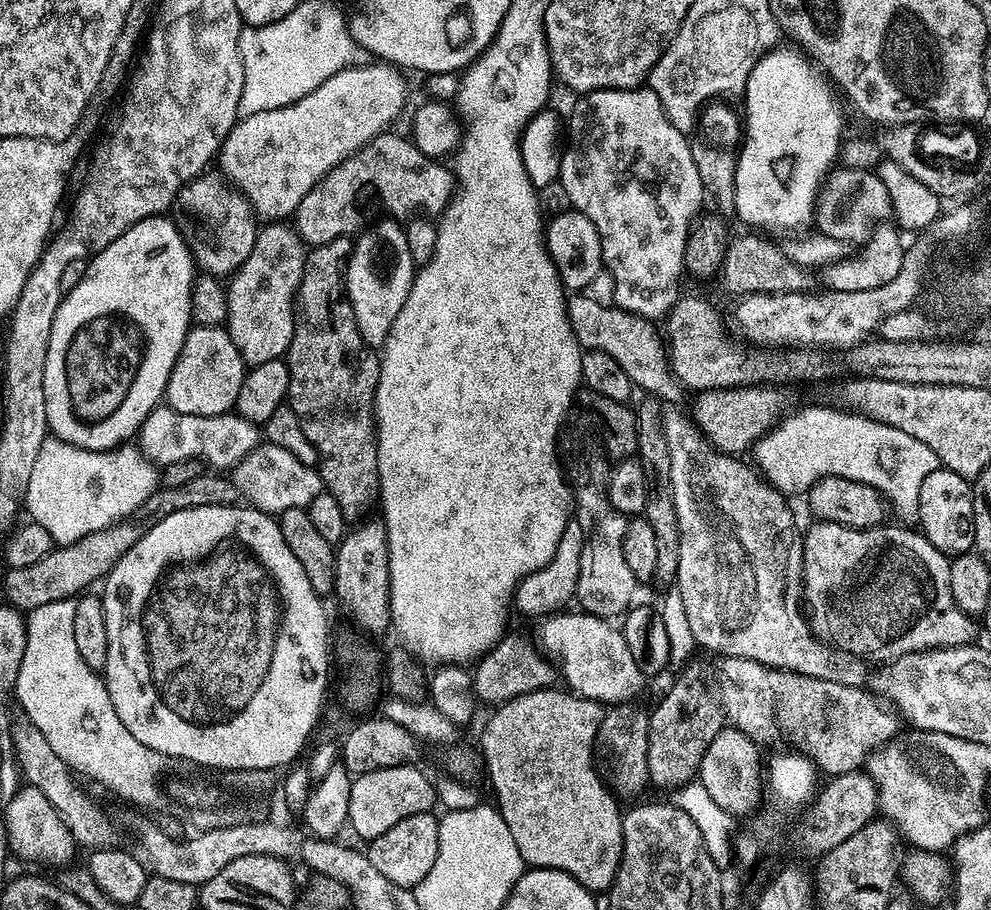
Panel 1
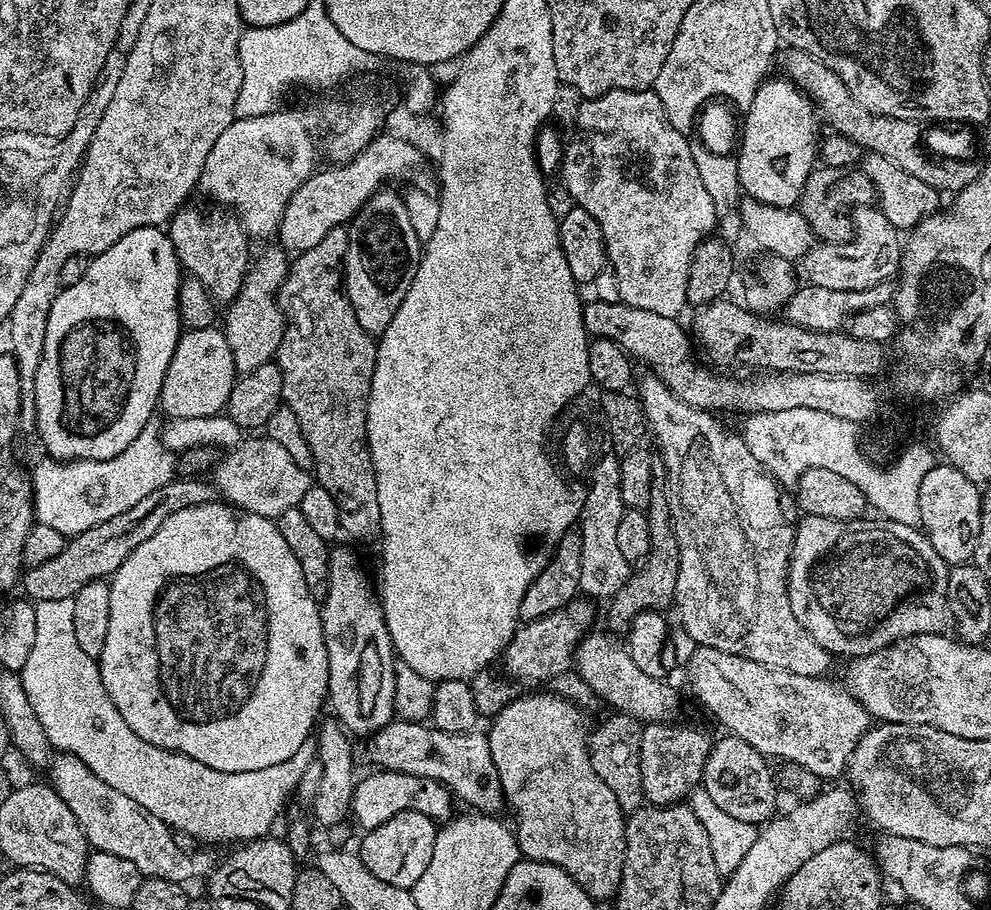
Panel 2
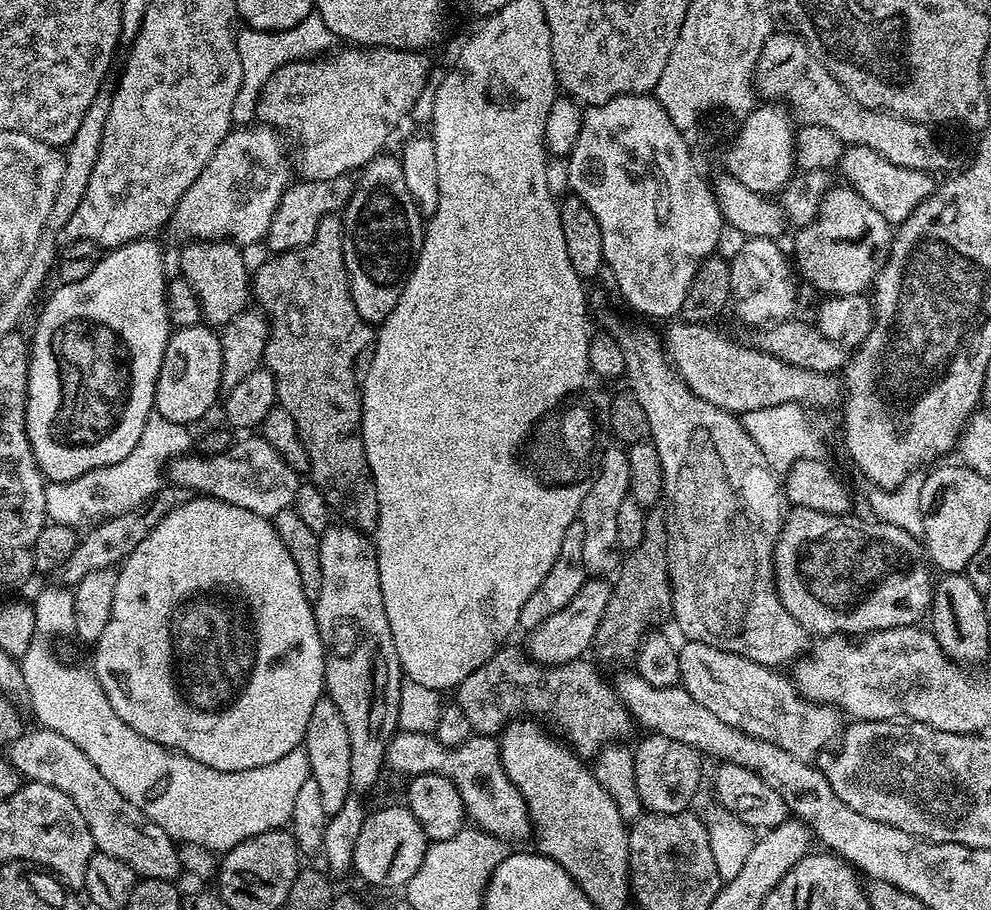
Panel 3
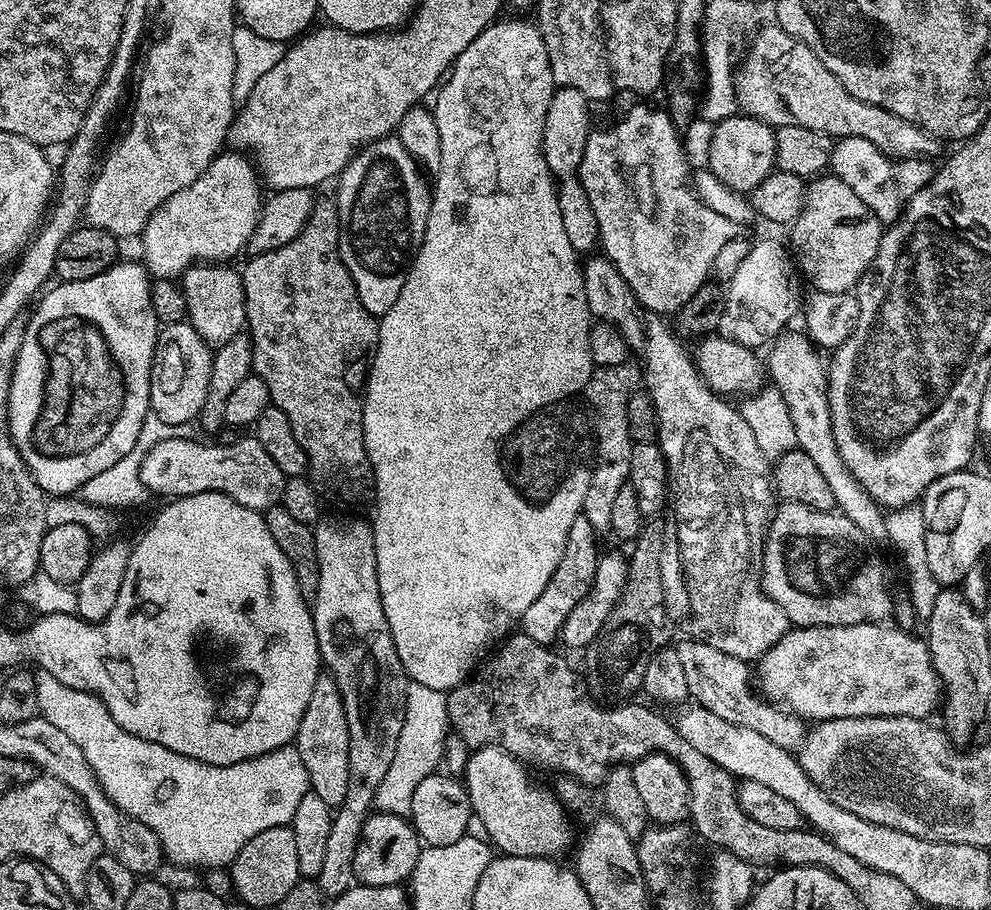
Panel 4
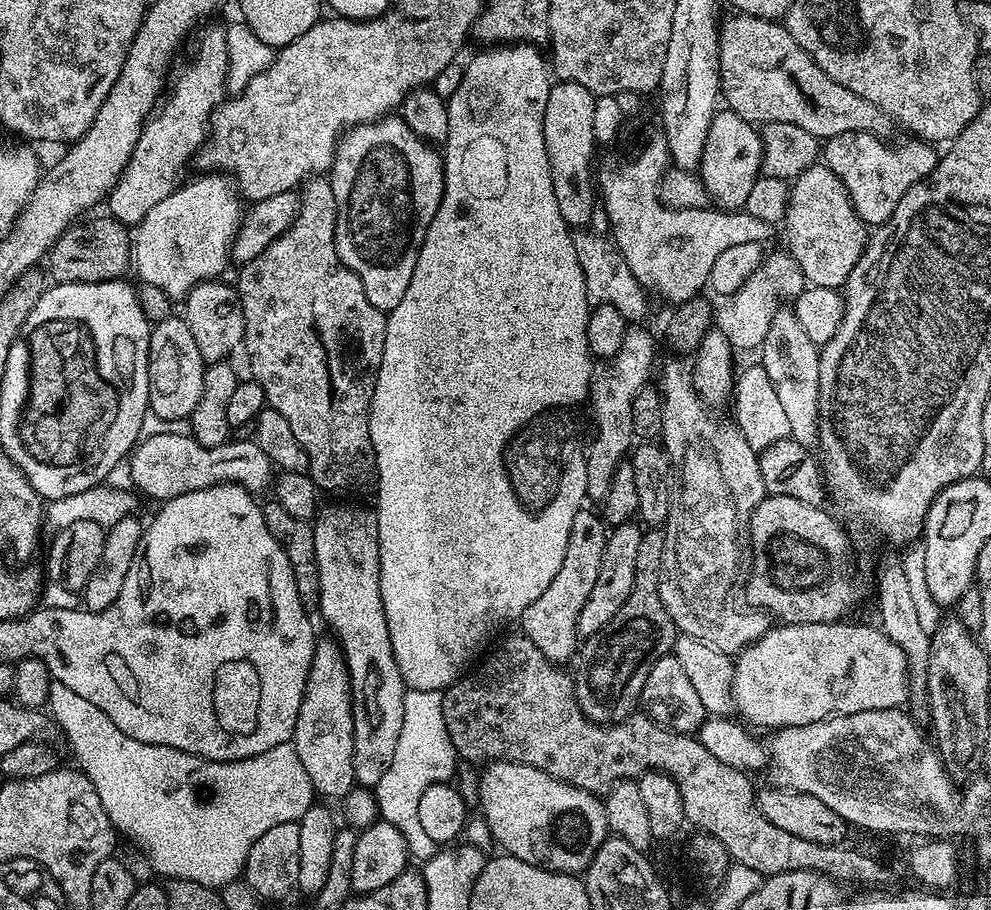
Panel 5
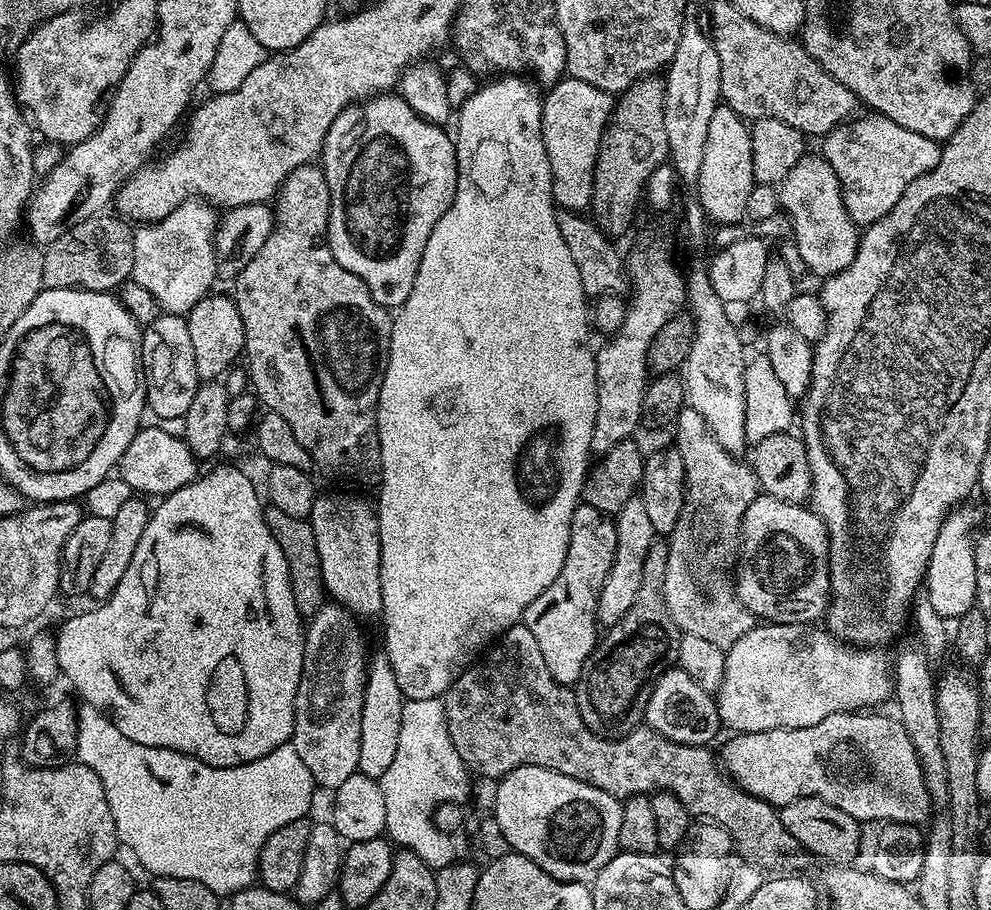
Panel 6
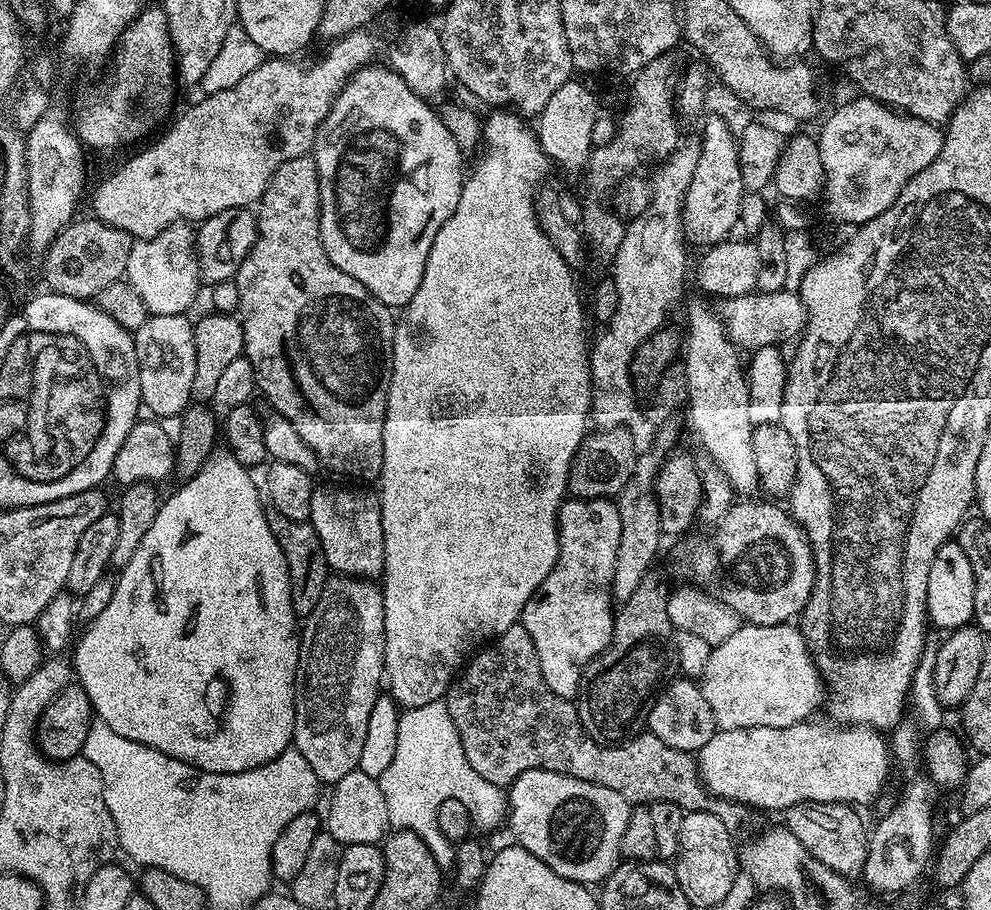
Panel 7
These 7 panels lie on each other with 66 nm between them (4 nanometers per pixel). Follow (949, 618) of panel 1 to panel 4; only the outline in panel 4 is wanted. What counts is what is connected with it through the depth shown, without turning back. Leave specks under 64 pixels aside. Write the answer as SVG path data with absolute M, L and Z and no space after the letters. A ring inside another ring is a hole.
M781 503L764 533L764 574L760 587L797 628L854 626L884 622L893 615L892 580L873 543L863 536L850 518L839 511L823 512L801 504Z

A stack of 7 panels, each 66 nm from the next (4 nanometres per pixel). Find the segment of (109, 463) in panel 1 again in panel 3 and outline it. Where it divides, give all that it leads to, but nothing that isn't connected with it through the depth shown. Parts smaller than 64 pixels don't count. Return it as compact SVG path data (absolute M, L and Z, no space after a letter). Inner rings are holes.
M153 410L142 430L142 438L138 438L134 450L130 450L122 462L95 468L73 480L58 480L47 485L46 510L49 521L53 524L91 526L118 514L126 514L126 510L134 510L138 502L146 502L146 498L162 487L162 477L169 461L193 451L194 436L188 432L191 432L189 425L170 422Z

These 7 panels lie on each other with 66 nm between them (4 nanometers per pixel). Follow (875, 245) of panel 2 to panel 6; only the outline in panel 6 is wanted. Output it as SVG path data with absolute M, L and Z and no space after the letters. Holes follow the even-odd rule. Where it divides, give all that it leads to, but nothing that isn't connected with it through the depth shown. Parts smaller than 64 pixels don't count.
M806 154L778 185L780 208L792 219L794 245L805 269L819 278L838 274L850 266L860 244L861 229L850 218L842 190L830 162L823 155Z

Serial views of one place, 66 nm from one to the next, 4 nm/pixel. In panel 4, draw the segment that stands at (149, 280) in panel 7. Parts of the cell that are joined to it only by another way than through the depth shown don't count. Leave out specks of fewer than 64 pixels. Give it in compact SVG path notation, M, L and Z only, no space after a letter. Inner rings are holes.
M240 150L221 151L212 159L210 166L190 186L178 190L162 206L154 210L154 214L146 222L142 233L144 240L144 257L142 263L153 277L162 280L183 277L184 272L191 264L201 262L228 262L231 256L243 253L248 247L250 234L254 234L254 226L260 217L262 207L262 195L260 186L262 180L258 175L258 168L255 163Z

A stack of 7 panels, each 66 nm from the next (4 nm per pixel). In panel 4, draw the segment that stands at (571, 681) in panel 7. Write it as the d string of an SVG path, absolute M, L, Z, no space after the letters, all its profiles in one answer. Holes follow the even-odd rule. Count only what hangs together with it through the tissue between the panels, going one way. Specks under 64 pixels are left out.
M582 514L574 518L570 534L566 538L566 550L562 550L562 562L558 562L558 570L554 570L550 582L546 582L546 590L542 590L542 594L538 594L535 602L526 609L522 621L523 635L534 638L534 642L547 645L551 645L559 637L566 622L566 614L570 614L570 610L574 610L574 606L582 602L582 598L586 598L594 582L594 570L602 555L601 549L596 549L596 540L598 533L594 526L590 526L588 519Z

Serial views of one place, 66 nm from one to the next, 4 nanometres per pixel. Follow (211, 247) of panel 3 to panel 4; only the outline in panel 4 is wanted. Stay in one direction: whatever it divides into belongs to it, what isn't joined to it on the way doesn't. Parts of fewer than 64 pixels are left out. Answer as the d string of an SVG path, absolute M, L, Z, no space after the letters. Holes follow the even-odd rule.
M201 262L191 264L182 277L182 287L186 298L187 323L198 330L200 337L210 346L219 346L230 342L230 338L245 331L244 319L244 278L224 262Z

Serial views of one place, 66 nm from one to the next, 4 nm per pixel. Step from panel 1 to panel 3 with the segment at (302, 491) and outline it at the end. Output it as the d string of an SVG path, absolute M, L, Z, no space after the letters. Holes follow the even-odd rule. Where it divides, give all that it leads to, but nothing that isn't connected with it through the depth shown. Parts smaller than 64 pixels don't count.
M248 434L245 438L237 439L236 444L224 453L214 454L213 456L199 454L181 454L171 461L166 468L166 476L175 487L190 488L193 493L212 496L215 500L224 500L228 504L234 506L242 506L242 510L250 510L259 516L267 516L271 518L274 514L278 514L278 510L286 510L296 501L297 490L300 485L299 473L286 462L282 462L282 458L274 446L270 446L270 442L266 442L264 437L259 434Z

